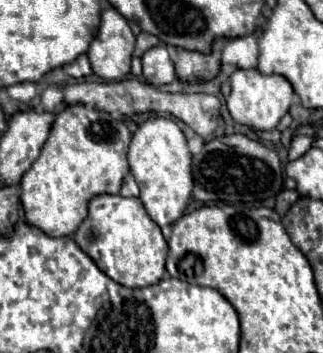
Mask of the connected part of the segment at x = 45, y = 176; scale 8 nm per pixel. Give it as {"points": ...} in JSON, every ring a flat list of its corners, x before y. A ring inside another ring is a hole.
{"points":[[67,106,59,114,55,114,55,120,49,130,49,138,39,154,39,158,33,162,29,172,21,178,19,190,21,190,21,204,27,216,27,222,31,226,37,226,49,236,71,236,79,224,87,216,87,204,97,194,119,194,123,178,129,174,127,164,127,150,129,150,131,134,127,126,119,120,115,120,111,114,89,108,89,106]]}

